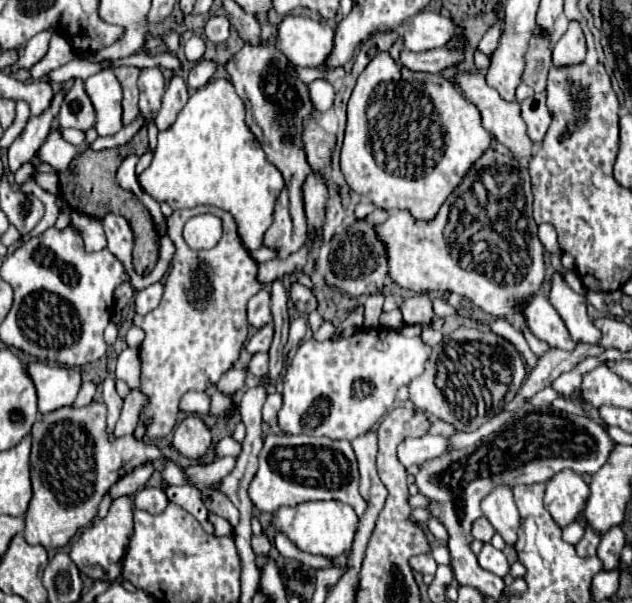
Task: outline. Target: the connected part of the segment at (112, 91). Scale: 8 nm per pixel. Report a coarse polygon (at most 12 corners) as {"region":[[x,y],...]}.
{"region":[[112,69],[84,81],[98,135],[122,125],[122,87]]}

